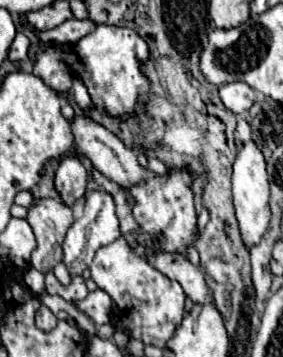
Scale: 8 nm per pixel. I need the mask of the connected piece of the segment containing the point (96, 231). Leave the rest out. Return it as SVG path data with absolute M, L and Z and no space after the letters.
M96 190L96 192L88 192L86 196L86 204L84 204L84 216L74 220L74 224L70 226L66 240L64 240L64 262L70 268L70 274L82 274L84 268L90 266L94 252L110 242L114 242L116 238L120 238L120 230L118 230L118 216L114 210L114 200L110 194L106 194L104 190Z

